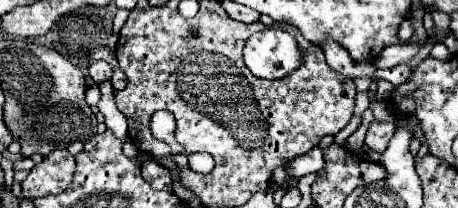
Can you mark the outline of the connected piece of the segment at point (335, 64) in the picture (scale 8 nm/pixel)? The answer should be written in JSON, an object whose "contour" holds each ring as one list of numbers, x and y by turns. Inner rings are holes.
{"contour":[[326,40,322,50,326,54,328,66,332,70,344,74,346,78,366,78,366,76,374,76,374,72,376,72,374,62,354,62,350,58,350,54,346,54,346,50,342,50,336,42]]}

